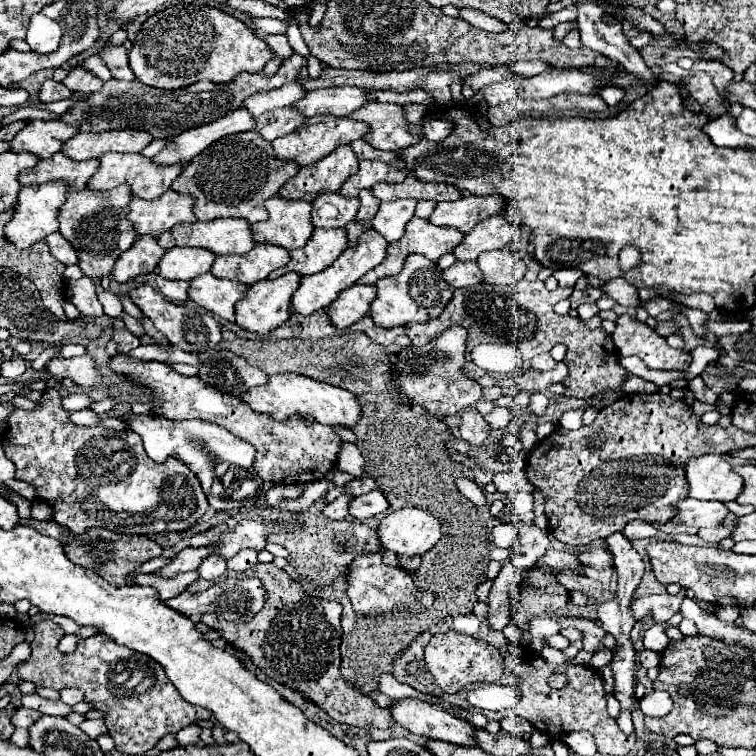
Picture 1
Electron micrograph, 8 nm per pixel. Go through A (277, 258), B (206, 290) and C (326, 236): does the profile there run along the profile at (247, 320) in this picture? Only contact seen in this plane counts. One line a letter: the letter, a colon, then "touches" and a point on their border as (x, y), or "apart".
A: touches (258, 281)
B: touches (237, 302)
C: touches (285, 273)

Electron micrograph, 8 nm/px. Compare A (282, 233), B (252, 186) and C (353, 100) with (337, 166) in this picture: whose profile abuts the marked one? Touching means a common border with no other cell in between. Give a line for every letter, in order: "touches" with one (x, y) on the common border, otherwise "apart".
A: touches (294, 199)
B: touches (287, 180)
C: apart

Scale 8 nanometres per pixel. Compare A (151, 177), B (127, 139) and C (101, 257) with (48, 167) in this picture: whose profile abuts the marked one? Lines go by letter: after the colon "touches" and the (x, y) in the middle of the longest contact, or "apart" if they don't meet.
A: touches (94, 173)
B: touches (76, 159)
C: touches (79, 190)

